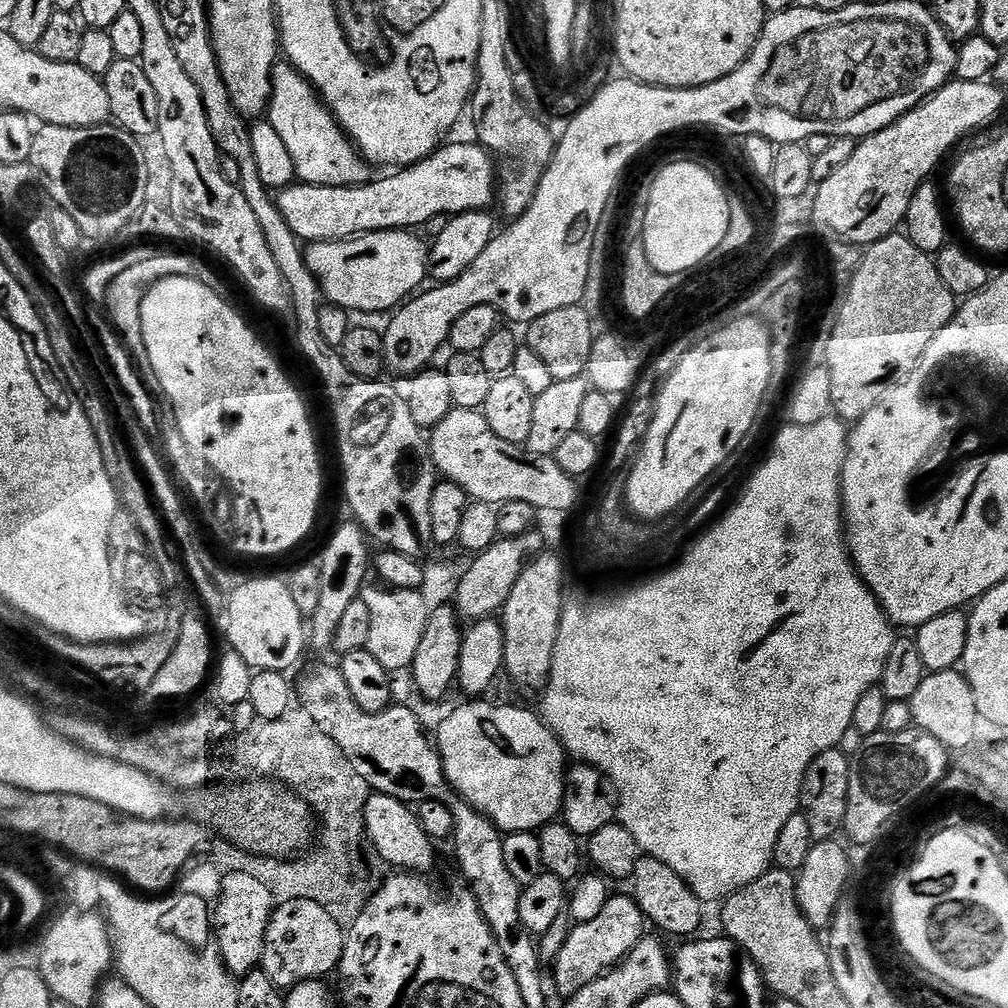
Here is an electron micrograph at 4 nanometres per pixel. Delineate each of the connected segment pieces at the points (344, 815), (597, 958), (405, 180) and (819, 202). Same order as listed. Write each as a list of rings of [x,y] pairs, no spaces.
[[[292,705],[281,718],[259,723],[251,732],[245,732],[242,736],[246,740],[246,766],[236,766],[236,770],[244,773],[249,779],[273,779],[296,790],[298,796],[307,802],[309,809],[317,816],[318,840],[320,846],[315,845],[302,859],[287,860],[271,857],[254,856],[233,846],[224,840],[216,840],[210,850],[208,863],[218,870],[221,877],[226,874],[252,875],[258,882],[262,882],[272,892],[277,903],[297,901],[298,898],[306,898],[307,901],[318,902],[341,927],[351,925],[358,914],[367,904],[369,891],[362,880],[362,858],[360,848],[364,846],[365,833],[365,806],[371,796],[371,788],[368,783],[350,764],[342,748],[328,734],[324,734],[313,719],[304,717],[303,709],[299,705]]]
[[[609,895],[606,906],[602,906],[598,918],[590,918],[590,922],[576,924],[568,936],[566,956],[569,956],[580,968],[589,968],[592,972],[563,972],[559,966],[553,967],[550,976],[556,979],[556,988],[561,992],[561,997],[567,998],[578,994],[584,986],[596,980],[597,974],[611,970],[624,961],[638,946],[638,942],[646,935],[646,917],[644,911],[637,906],[631,895]]]
[[[453,142],[445,143],[443,146],[436,149],[432,155],[427,156],[424,160],[419,160],[416,164],[410,164],[401,167],[393,176],[384,176],[381,180],[376,178],[369,179],[366,184],[343,184],[342,186],[318,186],[317,184],[306,184],[303,182],[293,182],[287,187],[281,187],[278,195],[275,197],[278,210],[282,210],[282,218],[286,218],[286,223],[290,226],[290,230],[294,230],[296,237],[302,242],[326,242],[327,240],[350,240],[354,236],[364,236],[368,232],[394,232],[397,230],[416,230],[419,229],[419,224],[428,224],[431,220],[436,220],[439,216],[443,218],[451,218],[460,212],[483,212],[493,207],[494,201],[497,199],[498,187],[498,170],[492,165],[493,157],[488,149],[480,146],[479,143],[471,142],[472,144],[452,144]]]
[[[951,79],[933,96],[908,111],[886,130],[863,137],[853,157],[817,185],[812,212],[833,237],[867,246],[893,235],[904,224],[910,199],[963,136],[984,128],[1004,108],[1005,89],[996,82]]]

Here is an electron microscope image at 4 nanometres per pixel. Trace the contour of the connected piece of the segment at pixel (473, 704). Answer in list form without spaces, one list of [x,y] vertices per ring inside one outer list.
[[[476,698],[473,699],[471,702],[464,702],[468,704],[460,704],[457,706],[456,709],[453,710],[452,713],[449,714],[448,717],[445,718],[444,721],[440,724],[440,729],[437,730],[437,732],[434,732],[434,739],[436,741],[436,747],[440,750],[440,757],[442,758],[442,766],[444,767],[444,773],[446,774],[446,778],[450,782],[450,786],[452,789],[458,793],[458,795],[461,796],[463,800],[466,802],[470,802],[470,806],[474,810],[478,810],[482,815],[484,815],[486,818],[490,818],[493,822],[496,823],[497,828],[500,829],[501,832],[507,834],[510,832],[536,832],[537,830],[544,827],[546,824],[553,823],[561,815],[562,809],[564,807],[564,782],[566,779],[566,763],[564,764],[564,760],[566,761],[566,753],[564,750],[564,747],[560,745],[560,740],[554,733],[548,729],[546,725],[544,725],[543,719],[535,711],[532,712],[528,708],[515,708],[512,704],[491,704],[490,701],[488,701],[488,698]]]

